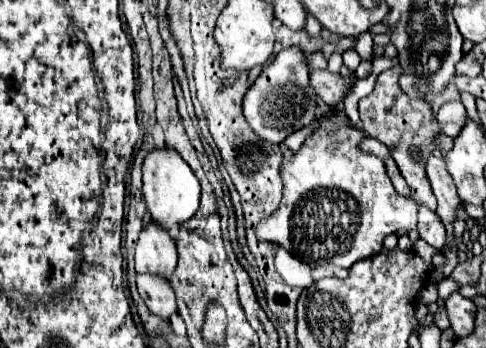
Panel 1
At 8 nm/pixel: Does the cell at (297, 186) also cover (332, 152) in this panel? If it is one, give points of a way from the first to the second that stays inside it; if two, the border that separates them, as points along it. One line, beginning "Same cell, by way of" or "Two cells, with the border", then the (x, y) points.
Same cell, by way of (317, 173)

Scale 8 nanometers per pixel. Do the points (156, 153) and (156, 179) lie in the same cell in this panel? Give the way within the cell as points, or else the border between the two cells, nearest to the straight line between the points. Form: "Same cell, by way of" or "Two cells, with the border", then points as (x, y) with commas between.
Same cell, by way of (157, 179)

